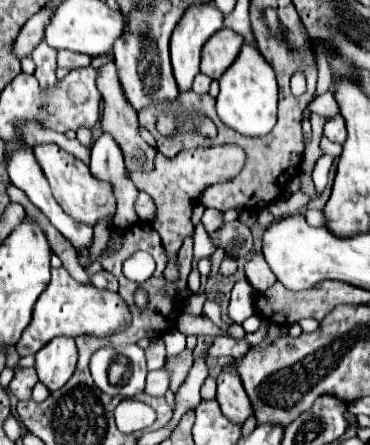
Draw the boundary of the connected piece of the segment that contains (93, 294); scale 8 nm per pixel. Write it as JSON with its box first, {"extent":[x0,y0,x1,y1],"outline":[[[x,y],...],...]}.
{"extent":[17,267,131,357],"outline":[[[63,267],[51,271],[51,283],[47,289],[39,295],[35,307],[33,307],[33,319],[23,331],[17,351],[21,357],[37,353],[43,345],[47,345],[53,337],[81,337],[81,335],[91,335],[97,339],[105,339],[117,331],[121,331],[125,325],[131,323],[131,313],[121,299],[119,293],[111,291],[101,291],[95,289],[93,285],[81,285],[77,283]]]}

